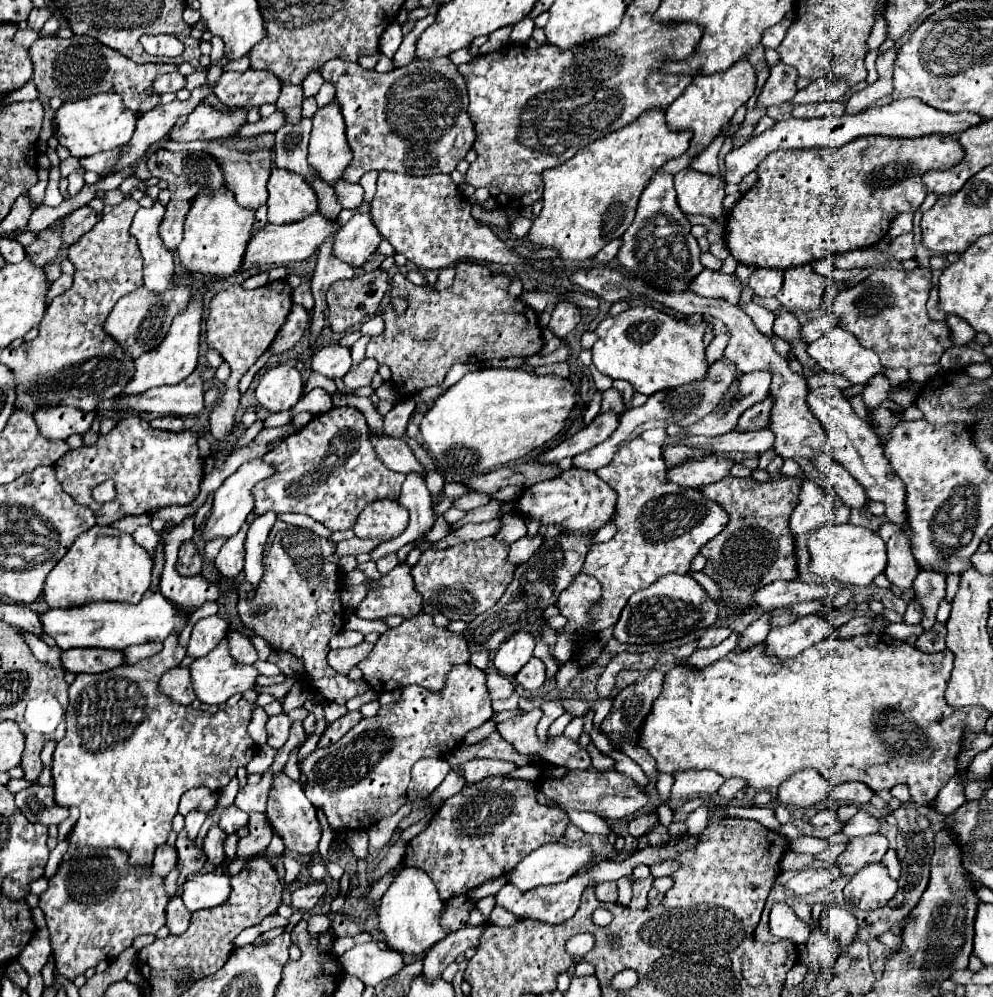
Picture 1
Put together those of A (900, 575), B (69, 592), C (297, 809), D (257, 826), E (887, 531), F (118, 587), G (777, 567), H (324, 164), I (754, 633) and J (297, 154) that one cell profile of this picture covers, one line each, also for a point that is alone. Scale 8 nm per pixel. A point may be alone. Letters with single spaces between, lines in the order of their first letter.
A E
B F
C
D
G
H
I
J

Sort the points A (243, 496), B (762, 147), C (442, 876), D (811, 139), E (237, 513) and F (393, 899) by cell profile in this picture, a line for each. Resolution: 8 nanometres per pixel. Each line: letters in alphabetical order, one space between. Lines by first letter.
A E
B D
C
F

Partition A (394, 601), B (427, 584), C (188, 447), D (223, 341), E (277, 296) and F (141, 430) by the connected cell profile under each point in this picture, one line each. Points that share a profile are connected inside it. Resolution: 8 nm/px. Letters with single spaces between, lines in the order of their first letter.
A
B
C F
D E

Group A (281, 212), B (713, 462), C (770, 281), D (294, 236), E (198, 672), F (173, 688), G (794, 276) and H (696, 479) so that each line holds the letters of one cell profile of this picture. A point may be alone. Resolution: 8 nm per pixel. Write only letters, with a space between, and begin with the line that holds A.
A
B H
C
D
E
F
G

